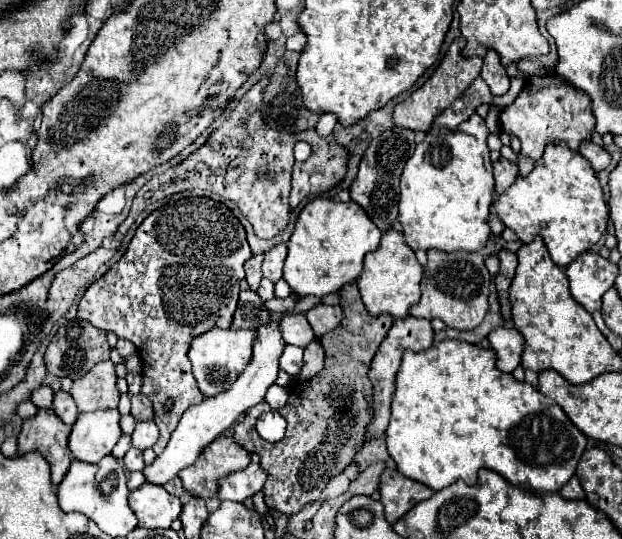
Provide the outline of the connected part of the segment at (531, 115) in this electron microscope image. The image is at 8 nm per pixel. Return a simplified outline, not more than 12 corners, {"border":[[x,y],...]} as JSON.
{"border":[[533,76],[501,110],[521,156],[537,162],[553,140],[577,150],[595,118],[585,92]]}

